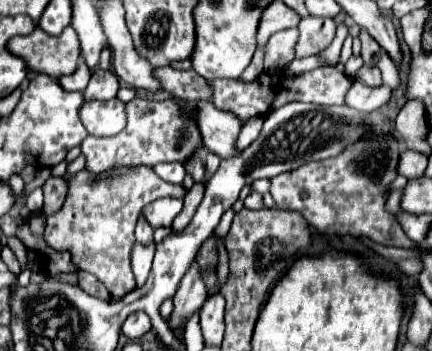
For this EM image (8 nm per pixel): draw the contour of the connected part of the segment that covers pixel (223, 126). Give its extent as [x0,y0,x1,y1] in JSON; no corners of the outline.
[197,102,241,158]

